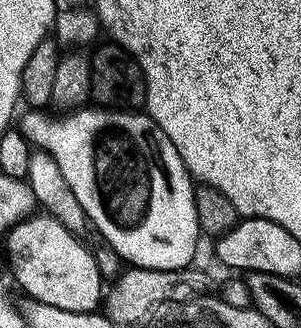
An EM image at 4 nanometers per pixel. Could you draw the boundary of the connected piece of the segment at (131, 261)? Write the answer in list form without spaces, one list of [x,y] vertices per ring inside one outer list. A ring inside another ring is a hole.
[[[89,108],[75,109],[69,113],[61,113],[59,116],[53,116],[48,112],[37,113],[35,109],[25,109],[22,117],[20,115],[16,120],[16,128],[20,130],[26,138],[27,142],[33,146],[43,148],[52,155],[52,159],[58,164],[58,168],[62,168],[62,176],[66,176],[66,184],[70,184],[70,188],[74,188],[74,196],[78,196],[78,204],[82,204],[86,218],[96,227],[98,232],[102,232],[102,236],[110,242],[110,247],[114,248],[114,252],[129,267],[140,267],[142,269],[169,269],[172,258],[172,250],[168,246],[192,246],[196,241],[202,238],[200,231],[198,216],[195,212],[195,189],[194,179],[188,173],[186,164],[182,160],[182,156],[178,156],[178,148],[174,148],[174,144],[166,136],[166,132],[162,132],[162,128],[158,128],[158,124],[150,117],[147,112],[137,112],[127,108],[95,108],[96,110],[88,110]]]

